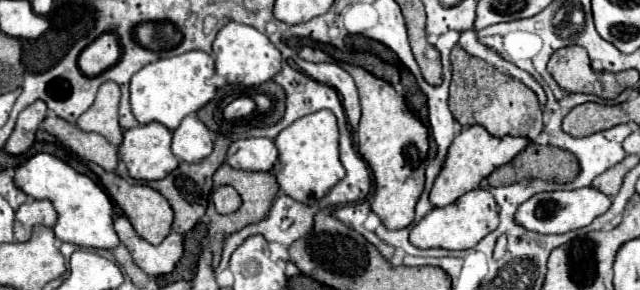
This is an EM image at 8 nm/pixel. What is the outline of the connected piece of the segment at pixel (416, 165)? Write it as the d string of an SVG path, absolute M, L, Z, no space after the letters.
M341 63L355 79L361 97L361 121L357 129L357 149L369 163L375 177L375 195L371 211L377 213L387 229L403 229L411 225L415 205L425 187L425 159L429 149L429 129L407 109L405 97L395 87L363 67Z

